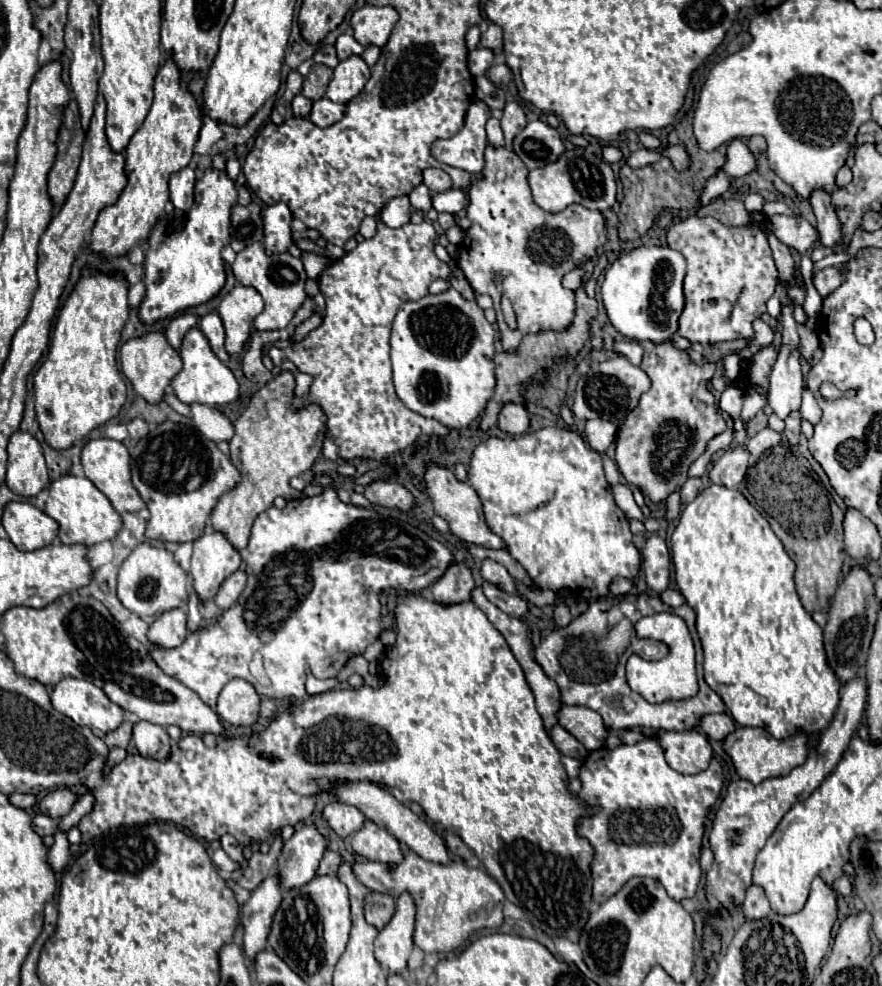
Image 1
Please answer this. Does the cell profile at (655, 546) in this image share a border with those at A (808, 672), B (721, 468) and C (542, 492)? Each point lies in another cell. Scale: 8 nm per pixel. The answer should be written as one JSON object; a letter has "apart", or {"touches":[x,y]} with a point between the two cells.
{"A":{"touches":[670,554]},"B":"apart","C":{"touches":[640,561]}}

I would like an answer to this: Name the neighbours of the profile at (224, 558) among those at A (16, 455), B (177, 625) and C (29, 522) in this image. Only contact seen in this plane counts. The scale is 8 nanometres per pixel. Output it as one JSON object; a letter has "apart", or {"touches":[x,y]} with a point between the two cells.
{"A":"apart","B":"apart","C":"apart"}

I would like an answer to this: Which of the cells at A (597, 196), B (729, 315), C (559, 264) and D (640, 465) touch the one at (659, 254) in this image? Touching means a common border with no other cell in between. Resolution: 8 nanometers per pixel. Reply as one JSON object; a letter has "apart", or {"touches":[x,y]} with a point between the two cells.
{"A":"apart","B":{"touches":[682,282]},"C":"apart","D":{"touches":[661,342]}}

